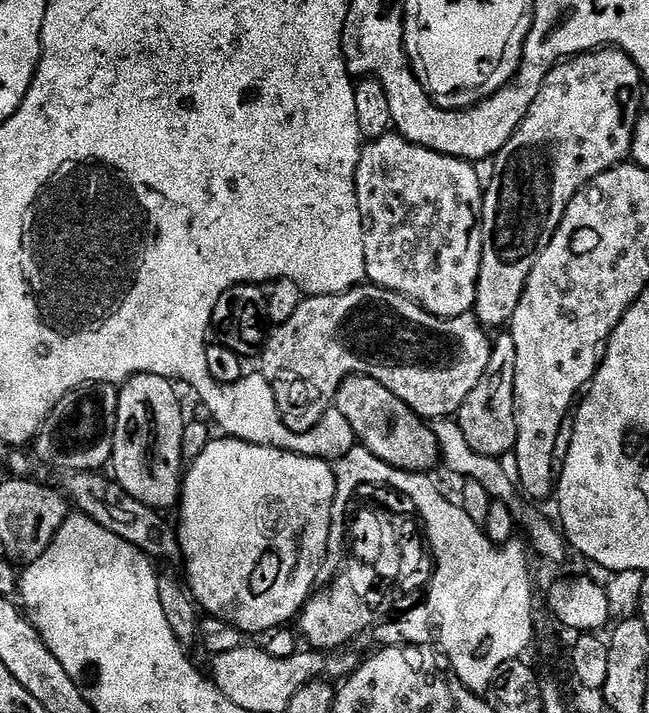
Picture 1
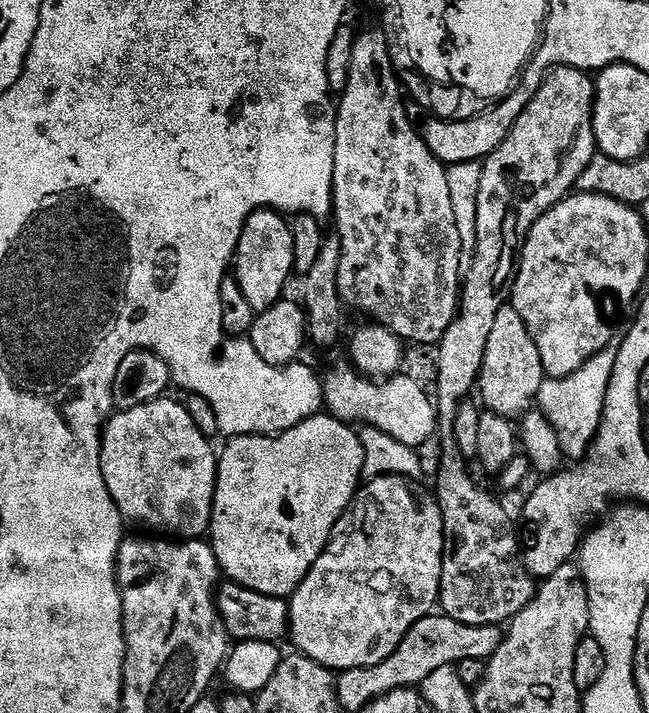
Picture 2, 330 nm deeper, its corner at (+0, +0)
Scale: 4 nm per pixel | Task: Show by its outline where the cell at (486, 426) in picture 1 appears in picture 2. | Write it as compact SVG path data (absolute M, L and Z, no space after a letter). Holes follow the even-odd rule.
M511 306L498 310L490 338L486 338L486 354L478 381L479 403L499 416L523 417L536 404L536 395L544 379L546 373L542 366L542 354L538 354L538 346L534 346L534 338L530 338L530 330L526 322L522 322L522 314Z

